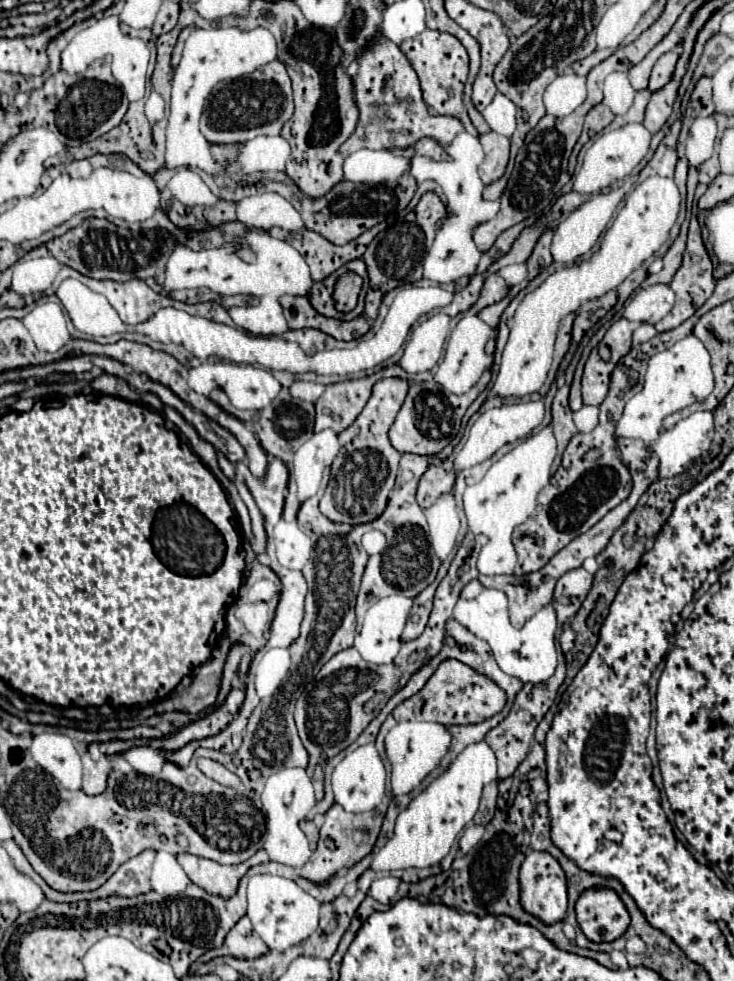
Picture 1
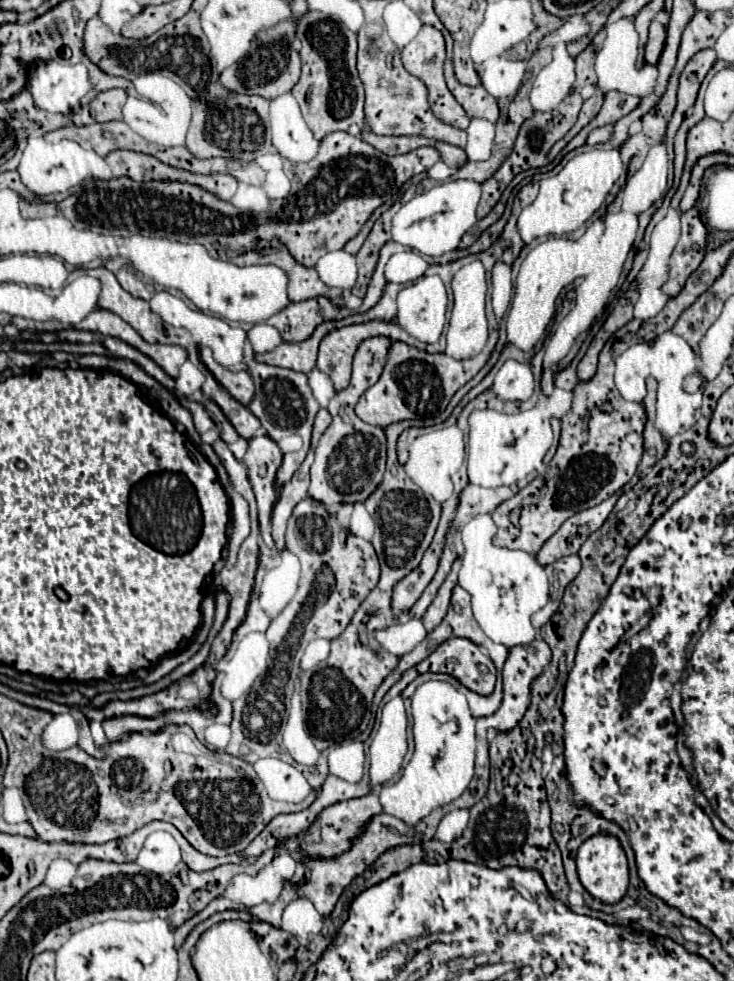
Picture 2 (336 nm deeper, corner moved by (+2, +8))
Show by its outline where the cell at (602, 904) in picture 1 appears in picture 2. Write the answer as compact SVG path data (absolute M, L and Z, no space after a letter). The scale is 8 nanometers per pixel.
M598 832L588 840L584 840L582 846L578 848L576 864L578 864L580 882L594 898L598 898L604 904L614 904L622 900L622 896L628 890L628 858L616 836L608 832Z

